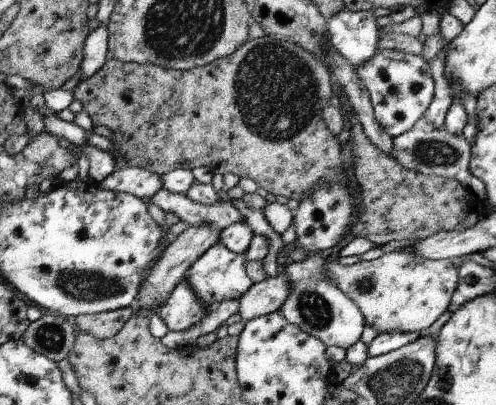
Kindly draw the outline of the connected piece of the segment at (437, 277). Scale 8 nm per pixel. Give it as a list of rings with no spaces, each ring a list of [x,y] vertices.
[[[409,250],[382,253],[379,258],[340,265],[336,261],[325,261],[325,274],[331,282],[357,305],[363,315],[364,325],[373,328],[377,334],[386,332],[421,332],[428,328],[447,311],[451,294],[456,289],[457,269],[450,259],[427,260]]]

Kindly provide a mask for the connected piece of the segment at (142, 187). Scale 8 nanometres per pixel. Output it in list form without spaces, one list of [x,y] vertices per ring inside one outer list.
[[[125,167],[114,170],[99,183],[99,186],[103,190],[136,196],[145,202],[162,187],[162,184],[157,173],[141,167]]]

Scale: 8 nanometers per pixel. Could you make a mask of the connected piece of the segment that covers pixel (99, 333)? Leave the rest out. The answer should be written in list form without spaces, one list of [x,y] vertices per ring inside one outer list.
[[[129,306],[92,315],[77,315],[71,320],[77,325],[80,333],[90,334],[97,340],[103,340],[112,337],[133,314],[135,309]]]

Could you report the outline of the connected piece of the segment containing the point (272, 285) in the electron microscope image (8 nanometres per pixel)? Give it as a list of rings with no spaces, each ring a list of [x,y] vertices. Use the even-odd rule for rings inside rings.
[[[280,274],[252,283],[251,288],[238,300],[237,314],[243,322],[278,311],[289,294],[287,278]]]

